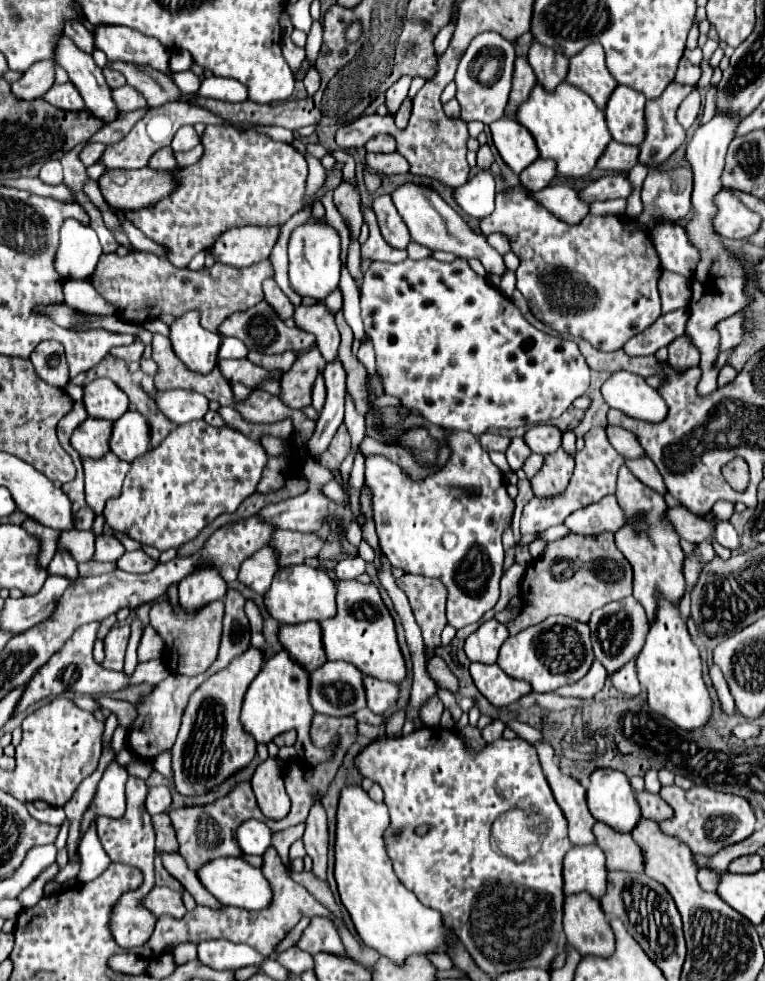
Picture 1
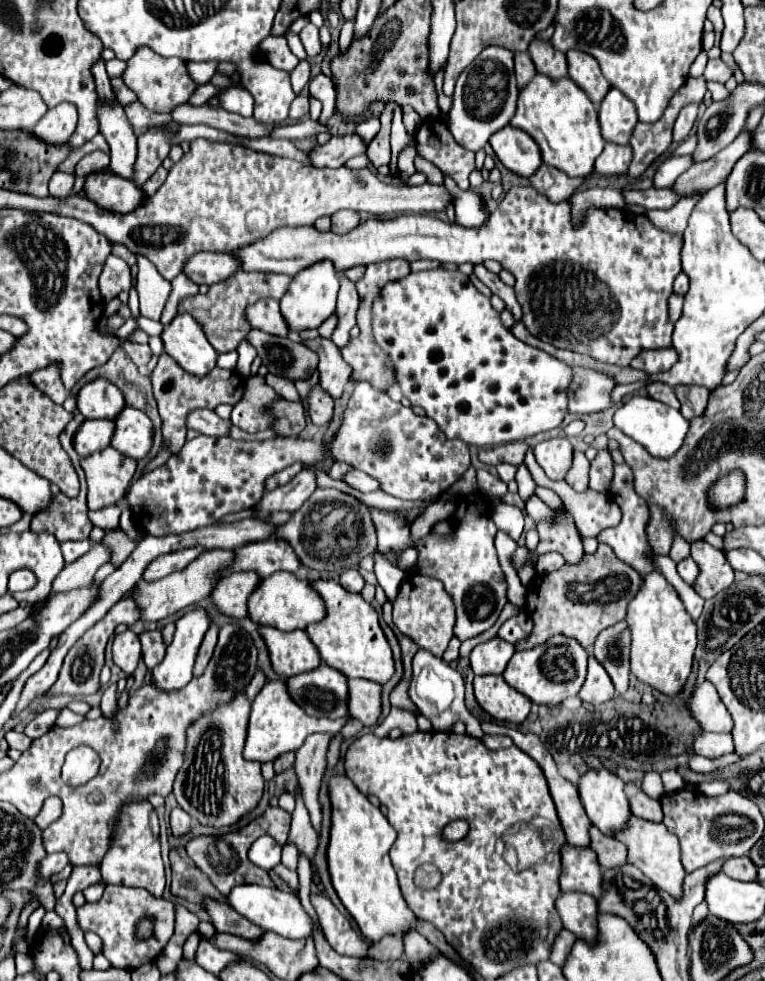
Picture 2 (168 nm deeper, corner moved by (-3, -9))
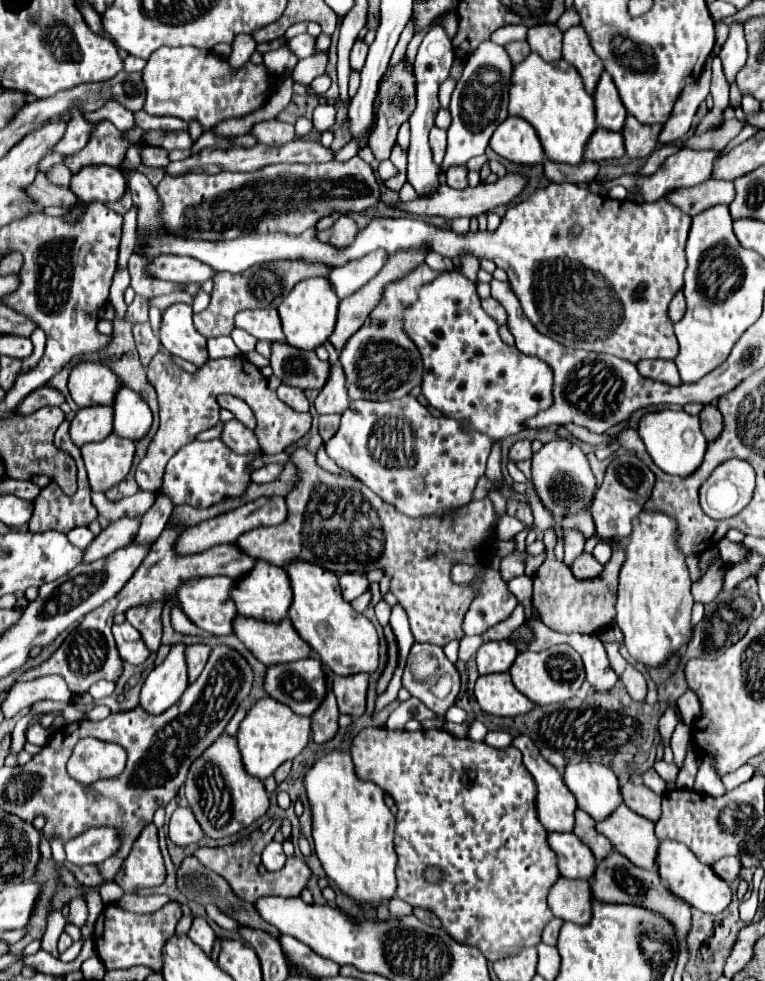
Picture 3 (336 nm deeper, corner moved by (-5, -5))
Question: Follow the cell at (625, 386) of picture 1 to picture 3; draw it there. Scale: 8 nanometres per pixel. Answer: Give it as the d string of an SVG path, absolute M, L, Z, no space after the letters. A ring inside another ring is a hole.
M673 409L647 413L639 423L639 435L645 441L645 447L653 457L655 465L659 465L669 475L689 477L703 463L707 451L707 439L701 433L699 417L693 417L685 411L673 411Z

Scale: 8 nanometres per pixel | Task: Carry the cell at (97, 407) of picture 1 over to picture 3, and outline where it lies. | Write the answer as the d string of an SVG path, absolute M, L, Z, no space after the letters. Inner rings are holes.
M89 361L75 365L67 381L71 399L77 403L77 407L111 405L119 385L119 379L109 371L109 367Z

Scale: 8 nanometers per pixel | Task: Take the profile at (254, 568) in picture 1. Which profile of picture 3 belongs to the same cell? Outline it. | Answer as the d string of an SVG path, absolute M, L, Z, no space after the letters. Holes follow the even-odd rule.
M193 577L183 581L177 587L177 599L183 613L201 629L211 633L231 633L231 619L237 615L235 605L231 603L231 587L235 585L229 577Z

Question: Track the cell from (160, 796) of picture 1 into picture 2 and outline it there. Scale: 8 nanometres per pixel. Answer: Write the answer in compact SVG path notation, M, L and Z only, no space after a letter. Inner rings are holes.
M175 807L171 811L171 829L173 829L173 835L183 835L191 829L191 817L181 811L181 807Z

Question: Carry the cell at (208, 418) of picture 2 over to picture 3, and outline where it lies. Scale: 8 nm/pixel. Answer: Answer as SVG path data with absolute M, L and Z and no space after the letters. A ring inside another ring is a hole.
M237 419L225 423L221 439L237 455L249 455L249 453L259 453L261 451L261 445L259 445L255 433L251 429L247 429L243 423L239 423Z

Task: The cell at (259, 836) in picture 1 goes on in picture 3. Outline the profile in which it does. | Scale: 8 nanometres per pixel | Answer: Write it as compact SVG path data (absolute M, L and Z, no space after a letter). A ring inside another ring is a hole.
M271 841L265 849L263 849L263 855L261 855L261 863L265 865L267 871L279 871L283 865L285 865L287 857L283 853L283 845L277 843L277 841Z

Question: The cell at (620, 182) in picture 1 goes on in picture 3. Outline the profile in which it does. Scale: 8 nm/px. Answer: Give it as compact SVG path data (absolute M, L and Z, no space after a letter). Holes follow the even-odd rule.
M703 181L691 191L677 191L669 195L667 201L675 203L681 211L687 211L691 217L715 205L729 205L735 199L735 187L731 181Z

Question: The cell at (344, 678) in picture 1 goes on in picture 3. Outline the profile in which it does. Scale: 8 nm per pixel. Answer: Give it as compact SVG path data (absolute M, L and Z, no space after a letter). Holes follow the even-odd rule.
M313 657L291 661L291 663L271 665L271 667L267 667L263 689L269 697L291 707L291 711L295 711L297 715L309 717L319 707L319 701L323 701L323 695L327 691L327 683L323 679L323 665L319 659L313 659Z

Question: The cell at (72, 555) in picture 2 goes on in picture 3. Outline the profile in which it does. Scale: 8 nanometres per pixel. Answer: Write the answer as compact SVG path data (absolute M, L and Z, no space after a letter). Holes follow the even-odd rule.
M75 527L73 531L67 533L67 537L71 543L75 543L77 547L83 547L83 549L93 541L93 533L87 527Z

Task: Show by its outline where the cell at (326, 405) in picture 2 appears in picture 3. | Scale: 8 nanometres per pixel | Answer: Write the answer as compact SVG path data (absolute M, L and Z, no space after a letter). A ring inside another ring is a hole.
M321 415L319 417L319 433L323 441L329 441L339 429L339 415Z

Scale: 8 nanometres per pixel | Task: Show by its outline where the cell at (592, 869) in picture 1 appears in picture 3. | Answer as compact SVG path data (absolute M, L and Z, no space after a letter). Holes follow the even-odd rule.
M547 833L547 843L557 855L559 873L569 879L591 879L595 857L573 833Z

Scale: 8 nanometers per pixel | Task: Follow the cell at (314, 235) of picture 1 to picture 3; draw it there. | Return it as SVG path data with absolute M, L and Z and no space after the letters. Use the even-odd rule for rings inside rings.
M325 277L305 279L305 281L297 283L293 287L293 291L287 295L287 299L283 299L283 303L279 305L279 317L283 323L285 341L291 347L303 349L303 351L313 351L319 345L323 345L335 329L337 305L339 305L339 299L337 299L335 291L331 291L331 285L327 283Z

